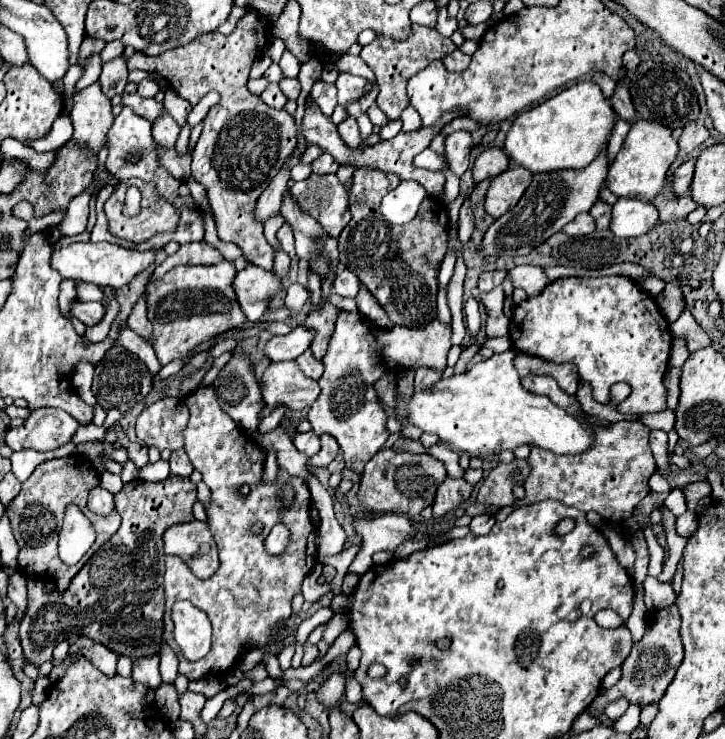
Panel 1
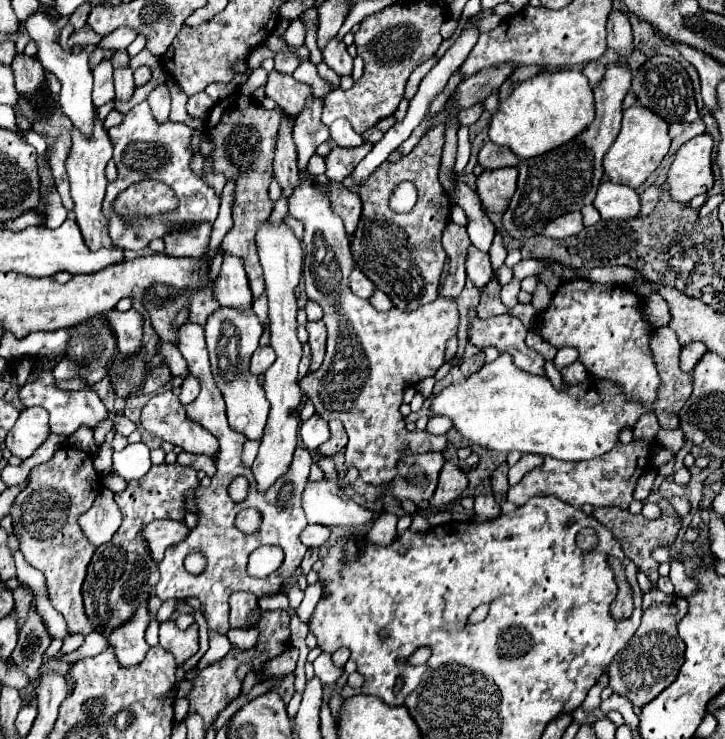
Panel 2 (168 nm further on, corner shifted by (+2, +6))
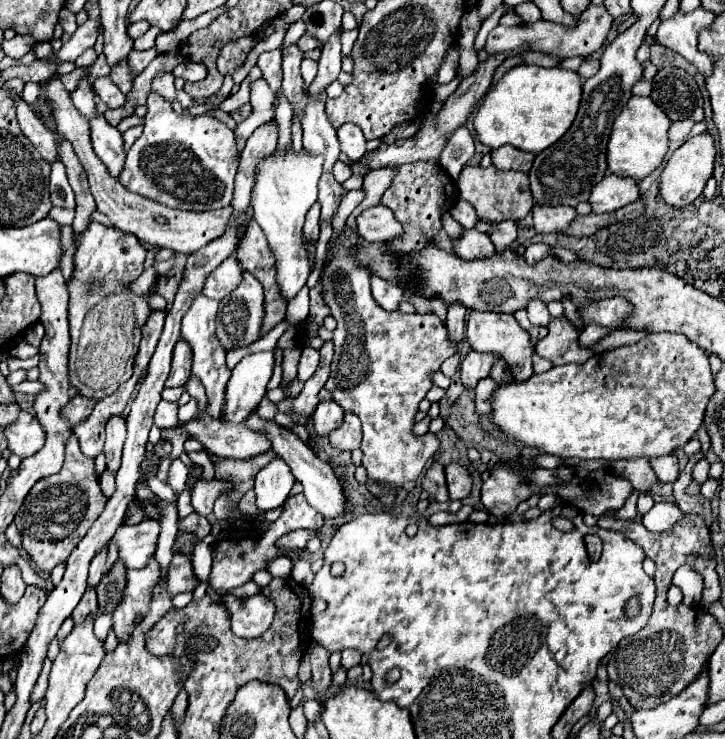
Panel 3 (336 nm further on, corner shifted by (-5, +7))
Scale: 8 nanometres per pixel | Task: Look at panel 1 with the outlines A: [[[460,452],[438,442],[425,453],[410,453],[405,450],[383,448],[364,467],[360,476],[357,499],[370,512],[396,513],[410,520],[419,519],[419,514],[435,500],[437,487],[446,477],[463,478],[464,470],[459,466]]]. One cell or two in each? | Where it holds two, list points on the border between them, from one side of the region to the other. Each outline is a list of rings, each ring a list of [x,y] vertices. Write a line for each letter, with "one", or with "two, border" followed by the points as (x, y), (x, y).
A: two, border (425, 453), (434, 456), (440, 461), (448, 476)

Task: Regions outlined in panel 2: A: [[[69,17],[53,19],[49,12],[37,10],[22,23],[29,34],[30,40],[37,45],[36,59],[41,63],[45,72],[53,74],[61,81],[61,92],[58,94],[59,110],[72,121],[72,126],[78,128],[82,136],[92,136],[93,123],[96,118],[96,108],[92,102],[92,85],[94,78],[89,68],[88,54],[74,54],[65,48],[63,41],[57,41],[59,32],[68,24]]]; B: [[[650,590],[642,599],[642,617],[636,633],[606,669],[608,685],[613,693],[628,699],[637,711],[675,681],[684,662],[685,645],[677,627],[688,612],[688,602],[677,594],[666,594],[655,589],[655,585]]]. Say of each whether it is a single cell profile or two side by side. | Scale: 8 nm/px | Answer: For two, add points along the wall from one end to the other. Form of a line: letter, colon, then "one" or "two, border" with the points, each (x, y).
A: one
B: one

